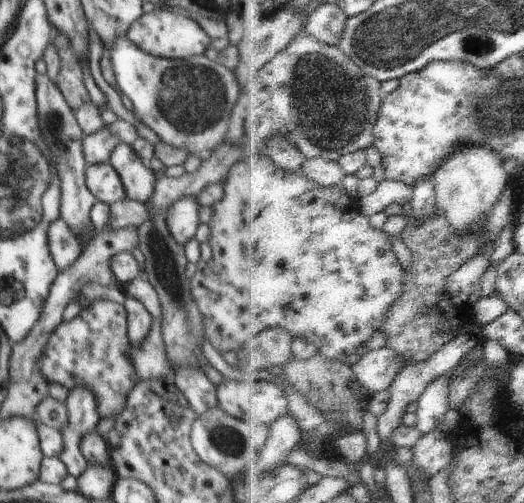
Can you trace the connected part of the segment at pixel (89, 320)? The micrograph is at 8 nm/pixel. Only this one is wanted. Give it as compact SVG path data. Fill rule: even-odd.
M102 298L91 300L76 318L60 322L50 334L38 360L42 378L68 390L74 390L76 386L90 388L96 398L98 416L117 417L124 410L130 391L140 383L130 364L131 342L127 328L127 312L123 304Z

